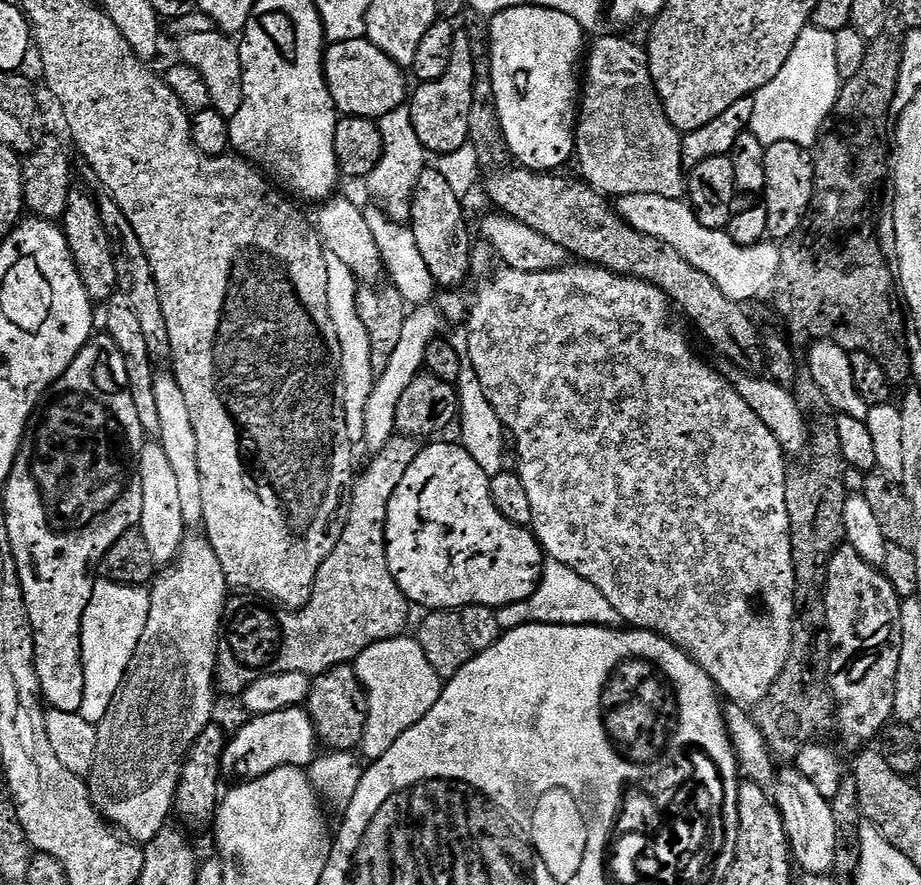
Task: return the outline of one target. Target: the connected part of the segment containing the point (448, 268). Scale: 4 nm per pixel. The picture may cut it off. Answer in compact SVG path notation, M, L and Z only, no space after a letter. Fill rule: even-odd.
M428 166L418 178L412 196L410 227L418 251L426 261L426 270L436 279L437 285L456 284L464 275L469 275L472 262L474 236L464 229L464 208L462 197L446 183L446 178L435 166Z

